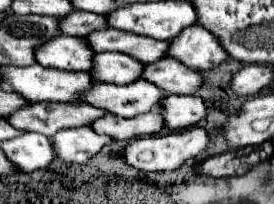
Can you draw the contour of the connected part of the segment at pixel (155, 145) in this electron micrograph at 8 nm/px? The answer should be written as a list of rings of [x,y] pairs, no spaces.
[[[192,127],[184,131],[168,131],[162,135],[142,137],[126,147],[124,157],[132,167],[140,171],[174,171],[174,169],[180,169],[188,161],[196,161],[208,147],[210,147],[208,131],[202,127]]]

